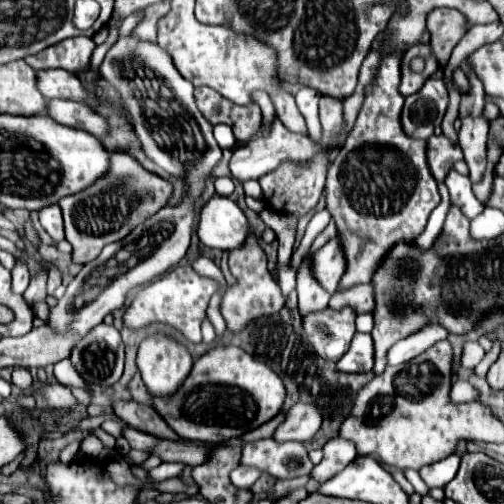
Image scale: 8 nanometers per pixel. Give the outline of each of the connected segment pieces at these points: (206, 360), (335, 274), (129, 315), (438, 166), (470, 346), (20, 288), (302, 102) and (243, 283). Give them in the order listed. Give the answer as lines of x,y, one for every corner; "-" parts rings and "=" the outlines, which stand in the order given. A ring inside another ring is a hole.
229,345
215,347
199,357
173,405
161,405
161,401
155,401
155,407
181,439
219,441
221,435
221,439
227,441
273,419
281,411
285,395
287,391
281,377
269,369
269,365
243,349
=
337,237
313,253
311,271
313,277
319,281
319,285
333,295
337,289
337,281
345,271
345,257
341,257
341,247
337,245
=
179,265
167,271
161,279
141,287
133,301
123,309
123,325
127,329
143,329
153,323
165,323
177,329
187,341
201,343
201,323
207,317
207,305
211,297
221,289
221,285
213,279
197,275
189,265
=
433,135
427,139
429,145
429,167
437,181
443,181
455,161
463,159
463,151
447,135
=
475,341
465,343
461,365
463,365
463,367
467,367
467,369
473,369
473,367
477,367
477,365
481,363
481,359
483,359
483,357
485,357
485,349
483,349
479,343
475,343
=
17,261
15,269
13,269
11,273
15,273
15,277
13,277
13,285
11,285
13,293
23,295
23,291
25,291
27,285
29,285
29,271
27,271
27,267
25,267
21,261
=
301,87
295,93
295,101
297,107
301,111
301,115
307,121
307,129
311,137
321,137
321,125
319,125
319,115
317,115
317,101
319,101
321,93
311,89
311,87
=
249,237
249,245
245,249
235,249
229,255
229,269
237,279
237,285
227,289
227,293
221,299
221,315
227,321
227,329
237,335
241,333
251,321
257,317
269,317
277,313
281,305
281,291
277,289
277,283
273,281
269,269
267,269
267,257
263,249
257,245
255,237

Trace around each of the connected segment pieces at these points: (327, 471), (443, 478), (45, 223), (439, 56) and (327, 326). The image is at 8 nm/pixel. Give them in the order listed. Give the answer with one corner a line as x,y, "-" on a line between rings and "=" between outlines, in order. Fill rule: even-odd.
329,439
323,447
323,453
325,453
323,461
313,467
313,475
311,475
319,483
345,469
345,465
349,465
357,457
355,443
347,439
=
449,455
425,469
421,469
421,479
429,485
429,487
445,487
455,475
457,475
457,469
461,465
461,457
459,455
=
49,205
45,209
39,211
39,219
41,225
55,241
63,241
65,233
63,233
63,217
61,217
61,209
59,205
=
437,7
429,11
427,15
427,29
431,33
429,47
431,47
431,55
437,59
441,67
447,65
449,55
457,45
457,39
465,35
463,23
465,23
465,17
455,9
=
349,307
341,311
325,309
325,313
305,317
303,329
319,357
339,361
355,335
355,313

